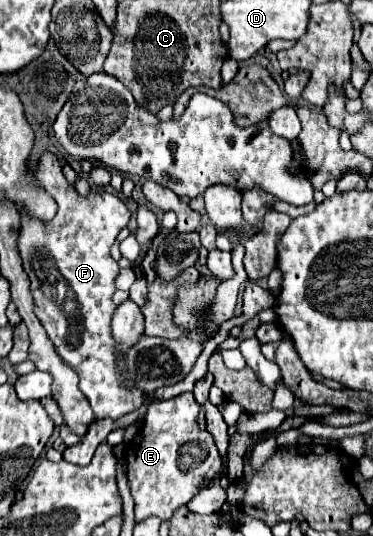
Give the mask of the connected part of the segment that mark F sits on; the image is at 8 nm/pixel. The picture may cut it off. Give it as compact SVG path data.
M45 152L37 168L31 170L39 186L57 202L59 210L53 220L37 222L37 218L21 216L21 234L17 240L23 268L31 280L35 314L43 324L55 352L65 364L79 374L79 388L89 398L95 418L121 418L137 410L143 392L119 388L115 370L115 342L111 338L111 318L115 314L113 294L119 264L111 258L111 246L117 234L127 226L131 212L125 202L103 190L91 188L89 196L79 196L73 184L61 172L55 154Z

